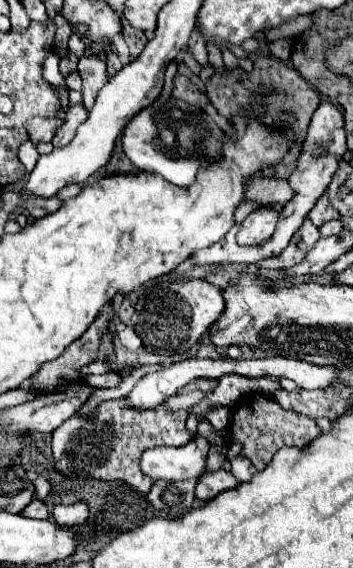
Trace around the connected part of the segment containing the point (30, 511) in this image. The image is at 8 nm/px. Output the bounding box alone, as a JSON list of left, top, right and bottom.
[21,499,49,519]

